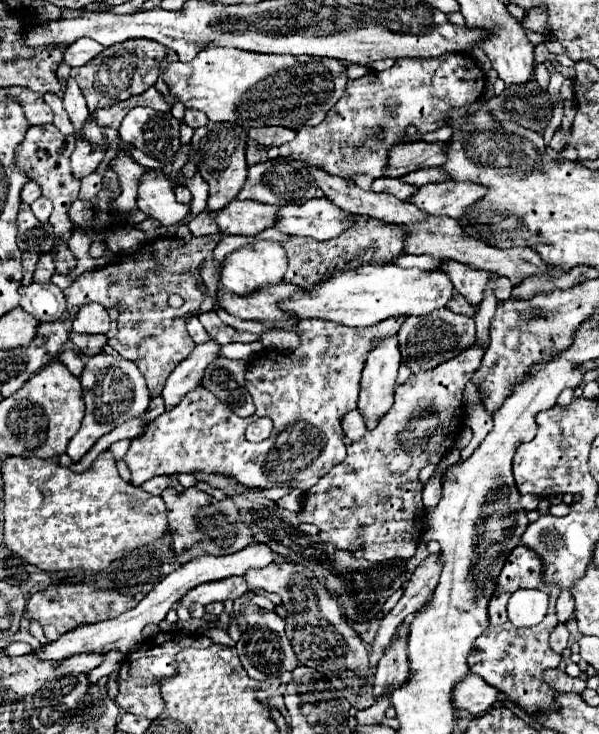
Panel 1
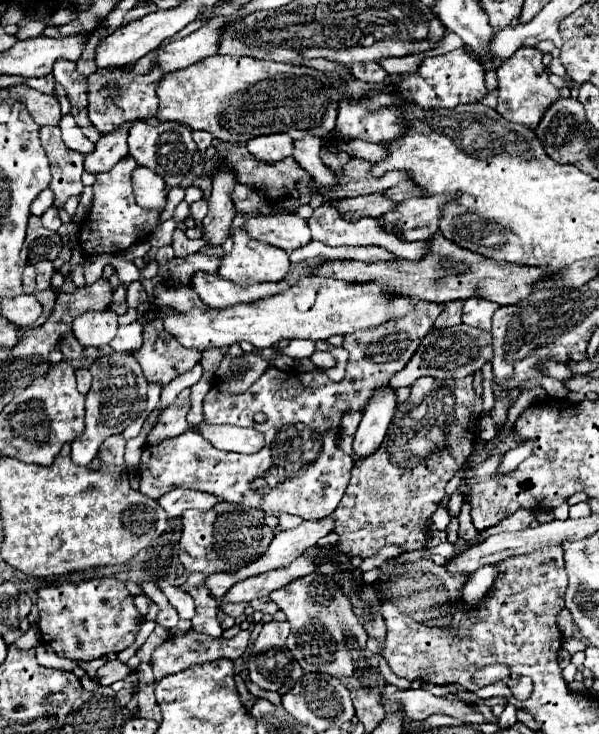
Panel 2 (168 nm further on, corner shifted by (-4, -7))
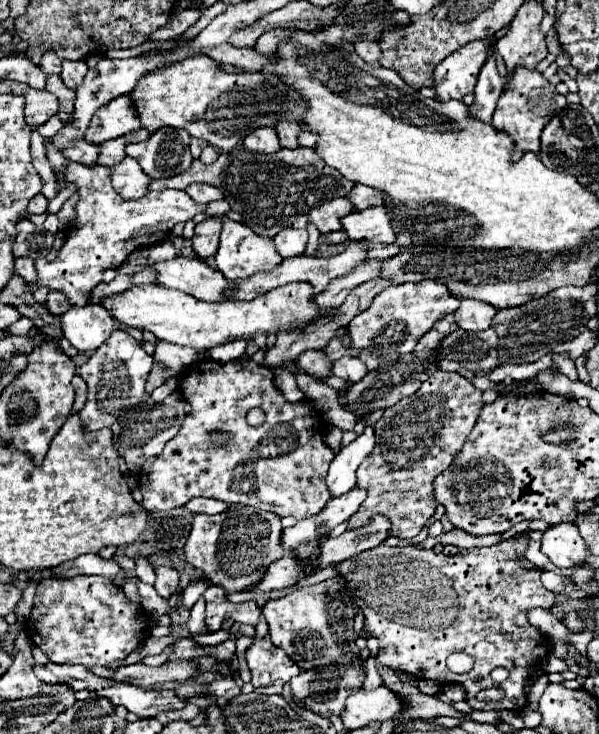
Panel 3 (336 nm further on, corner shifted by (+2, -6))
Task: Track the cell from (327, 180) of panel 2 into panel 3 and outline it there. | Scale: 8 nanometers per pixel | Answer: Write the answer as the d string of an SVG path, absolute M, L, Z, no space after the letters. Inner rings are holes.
M282 121L278 127L278 137L280 137L280 145L288 147L288 149L296 149L298 147L298 135L300 135L300 125L296 121Z

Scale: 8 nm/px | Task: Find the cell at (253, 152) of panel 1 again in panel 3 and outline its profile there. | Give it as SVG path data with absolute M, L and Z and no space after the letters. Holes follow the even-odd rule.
M298 147L280 149L274 155L234 149L228 153L220 153L220 157L210 165L204 165L196 159L188 171L176 177L152 179L150 189L186 189L190 183L208 183L218 187L230 203L230 209L242 215L244 225L248 225L250 229L254 229L254 233L262 237L274 237L276 231L290 227L296 215L310 213L310 209L314 209L316 205L328 203L336 197L346 197L356 185L344 175L336 173L336 169L320 161L314 149Z

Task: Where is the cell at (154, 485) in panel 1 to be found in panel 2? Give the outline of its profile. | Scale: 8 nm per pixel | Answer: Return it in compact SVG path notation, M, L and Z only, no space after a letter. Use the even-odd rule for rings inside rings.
M176 488L176 490L170 490L166 496L162 496L162 500L158 500L158 502L160 502L160 506L166 510L166 514L170 518L180 518L184 510L190 510L190 508L210 510L220 500L216 496L206 494L206 492Z

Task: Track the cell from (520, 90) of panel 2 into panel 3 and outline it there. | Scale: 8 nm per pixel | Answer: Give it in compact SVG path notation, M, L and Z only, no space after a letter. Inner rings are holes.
M516 67L512 77L508 77L506 89L502 91L498 99L498 107L492 115L492 125L496 129L506 131L514 141L516 141L516 153L512 159L516 159L524 151L540 151L540 131L544 125L556 115L556 111L564 109L566 97L556 91L552 83L548 83L538 69L526 69L526 67Z

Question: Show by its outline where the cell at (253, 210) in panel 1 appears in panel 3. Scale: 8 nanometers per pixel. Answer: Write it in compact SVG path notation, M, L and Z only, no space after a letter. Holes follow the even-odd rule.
M286 227L280 233L276 233L272 237L276 251L286 259L286 257L298 257L306 251L306 243L308 243L308 231L306 229L294 229L294 227Z

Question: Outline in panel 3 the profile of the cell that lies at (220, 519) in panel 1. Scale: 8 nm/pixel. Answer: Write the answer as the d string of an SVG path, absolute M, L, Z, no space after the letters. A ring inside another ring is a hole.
M230 505L218 515L196 513L184 545L184 557L192 567L202 569L210 583L226 591L242 591L248 589L252 581L260 581L264 569L284 555L284 549L280 549L280 529L278 515L252 507Z

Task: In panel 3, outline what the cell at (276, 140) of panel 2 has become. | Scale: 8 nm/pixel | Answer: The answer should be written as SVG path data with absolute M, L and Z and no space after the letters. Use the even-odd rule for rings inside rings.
M268 127L256 129L254 133L250 133L244 139L244 147L252 153L276 153L276 151L280 151L276 129L268 129Z

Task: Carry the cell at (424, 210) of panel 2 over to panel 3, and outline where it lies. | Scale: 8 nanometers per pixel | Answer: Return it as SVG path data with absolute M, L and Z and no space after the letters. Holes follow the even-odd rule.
M386 205L370 207L360 213L350 213L342 221L342 229L350 241L368 239L372 243L394 243L396 231L392 227L392 213Z

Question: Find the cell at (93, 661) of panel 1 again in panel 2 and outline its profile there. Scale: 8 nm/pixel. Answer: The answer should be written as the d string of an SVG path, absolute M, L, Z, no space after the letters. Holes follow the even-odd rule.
M108 660L96 674L98 674L98 682L102 686L110 686L110 684L114 684L118 680L124 680L130 672L132 672L132 668L128 668L124 662Z

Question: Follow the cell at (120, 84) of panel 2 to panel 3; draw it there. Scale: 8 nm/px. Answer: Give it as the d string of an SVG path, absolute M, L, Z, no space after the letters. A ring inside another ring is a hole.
M122 95L112 99L110 103L102 105L100 109L96 109L96 113L92 115L88 129L86 129L86 139L90 143L104 143L108 139L116 139L122 137L130 131L140 129L140 117L136 111L136 105L132 101L130 95Z

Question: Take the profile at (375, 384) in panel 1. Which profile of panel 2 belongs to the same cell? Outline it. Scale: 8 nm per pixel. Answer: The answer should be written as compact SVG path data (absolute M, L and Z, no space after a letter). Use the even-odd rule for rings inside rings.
M380 388L370 398L362 412L362 422L354 434L354 460L368 458L382 444L392 414L396 412L396 400L392 388Z

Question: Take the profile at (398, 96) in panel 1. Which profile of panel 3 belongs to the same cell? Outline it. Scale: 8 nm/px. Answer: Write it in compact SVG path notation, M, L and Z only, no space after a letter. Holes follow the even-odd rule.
M494 37L486 41L470 41L436 65L434 91L438 101L462 99L474 91L480 65L484 65L484 57L488 57L488 49L492 45Z

